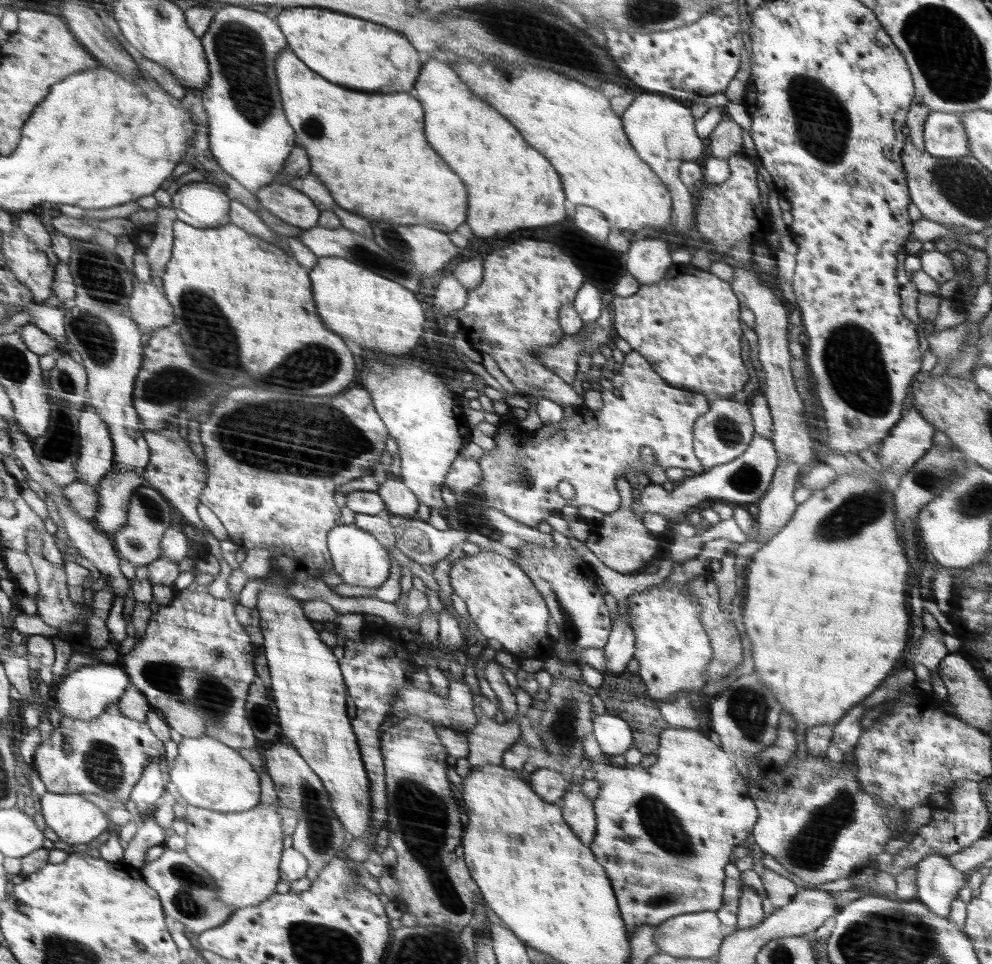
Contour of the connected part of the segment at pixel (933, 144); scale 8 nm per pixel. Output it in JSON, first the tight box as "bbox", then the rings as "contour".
{"bbox":[923,112,969,158],"contour":[[[931,112],[923,126],[924,149],[938,158],[966,156],[969,154],[966,134],[959,113]]]}

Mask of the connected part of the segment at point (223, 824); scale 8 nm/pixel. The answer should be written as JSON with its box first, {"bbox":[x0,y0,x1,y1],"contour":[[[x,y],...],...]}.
{"bbox":[187,801,284,909],"contour":[[[279,801],[272,806],[257,804],[250,811],[222,813],[189,804],[187,822],[189,832],[187,852],[203,866],[218,883],[220,900],[242,909],[262,904],[276,894],[276,884],[281,879],[281,857],[284,852],[282,817]]]}

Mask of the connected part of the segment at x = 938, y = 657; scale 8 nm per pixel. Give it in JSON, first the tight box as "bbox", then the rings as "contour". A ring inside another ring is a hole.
{"bbox":[907,629,950,669],"contour":[[[941,629],[943,634],[936,636],[931,632],[925,630],[919,641],[915,646],[912,646],[911,652],[908,654],[907,662],[914,664],[922,664],[928,669],[936,669],[942,659],[945,658],[950,652],[946,649],[946,645],[943,643],[943,636],[946,632]]]}

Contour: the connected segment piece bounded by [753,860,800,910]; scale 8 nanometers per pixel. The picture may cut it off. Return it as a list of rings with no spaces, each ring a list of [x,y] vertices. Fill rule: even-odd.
[[[754,860],[753,869],[762,880],[764,889],[768,893],[767,899],[771,902],[774,910],[785,907],[800,889],[788,878],[764,867],[761,862],[762,860]]]

